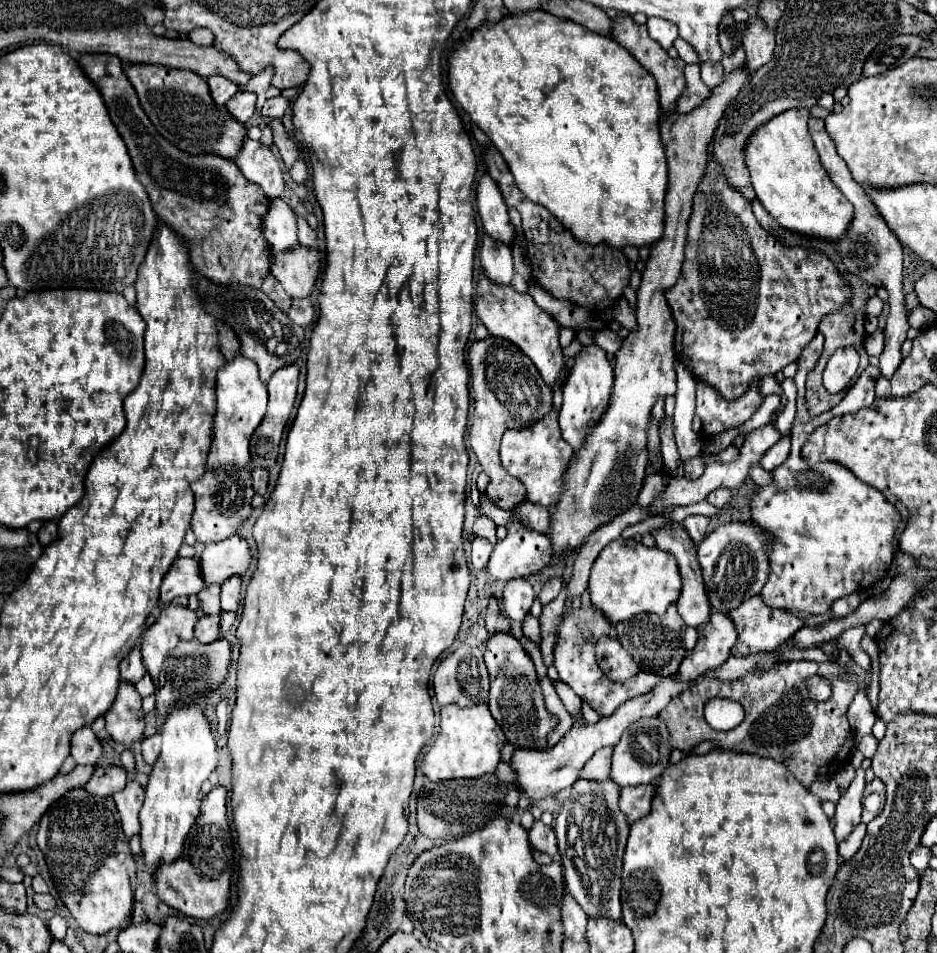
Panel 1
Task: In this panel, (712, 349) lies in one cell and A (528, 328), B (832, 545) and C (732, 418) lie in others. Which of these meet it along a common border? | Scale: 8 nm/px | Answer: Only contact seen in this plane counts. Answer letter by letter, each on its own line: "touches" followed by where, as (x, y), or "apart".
A: apart
B: touches (805, 346)
C: touches (722, 395)

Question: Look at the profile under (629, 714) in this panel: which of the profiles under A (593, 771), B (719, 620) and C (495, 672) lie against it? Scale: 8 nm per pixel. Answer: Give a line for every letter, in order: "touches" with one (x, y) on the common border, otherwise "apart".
A: touches (592, 755)
B: touches (684, 679)
C: touches (531, 748)

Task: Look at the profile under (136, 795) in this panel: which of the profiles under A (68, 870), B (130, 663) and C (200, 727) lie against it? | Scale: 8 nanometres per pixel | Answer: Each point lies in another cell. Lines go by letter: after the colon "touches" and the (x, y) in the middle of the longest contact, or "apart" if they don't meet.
A: touches (119, 818)
B: apart
C: touches (140, 809)

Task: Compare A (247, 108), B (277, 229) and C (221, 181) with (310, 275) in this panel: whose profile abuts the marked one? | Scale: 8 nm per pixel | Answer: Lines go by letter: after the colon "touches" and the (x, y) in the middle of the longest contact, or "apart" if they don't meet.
A: apart
B: touches (286, 251)
C: touches (270, 263)

